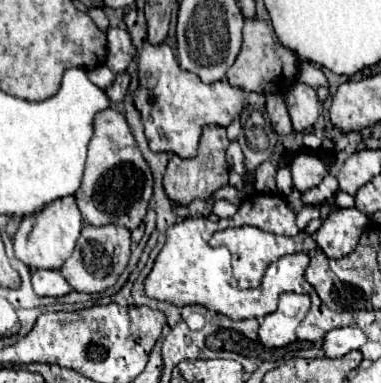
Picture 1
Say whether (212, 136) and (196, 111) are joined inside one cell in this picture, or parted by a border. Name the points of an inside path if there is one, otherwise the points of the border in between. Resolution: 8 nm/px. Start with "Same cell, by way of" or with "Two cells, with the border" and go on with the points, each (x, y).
Two cells, with the border (170, 154), (180, 156), (184, 159), (194, 158), (198, 154), (198, 145), (200, 142), (202, 129), (206, 125), (216, 124), (219, 126), (226, 127)

